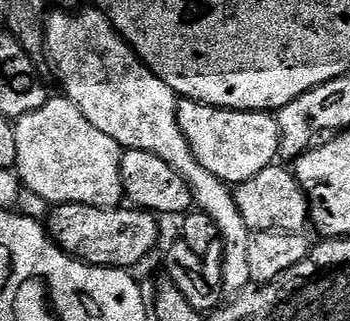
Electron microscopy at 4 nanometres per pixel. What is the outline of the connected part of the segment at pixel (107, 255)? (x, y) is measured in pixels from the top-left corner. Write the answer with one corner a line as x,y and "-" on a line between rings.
56,204
50,211
51,217
45,220
45,227
51,239
67,255
83,261
84,264
94,264
96,268
135,270
135,267
154,250
155,243
159,240
160,221
142,208
98,208
84,204

